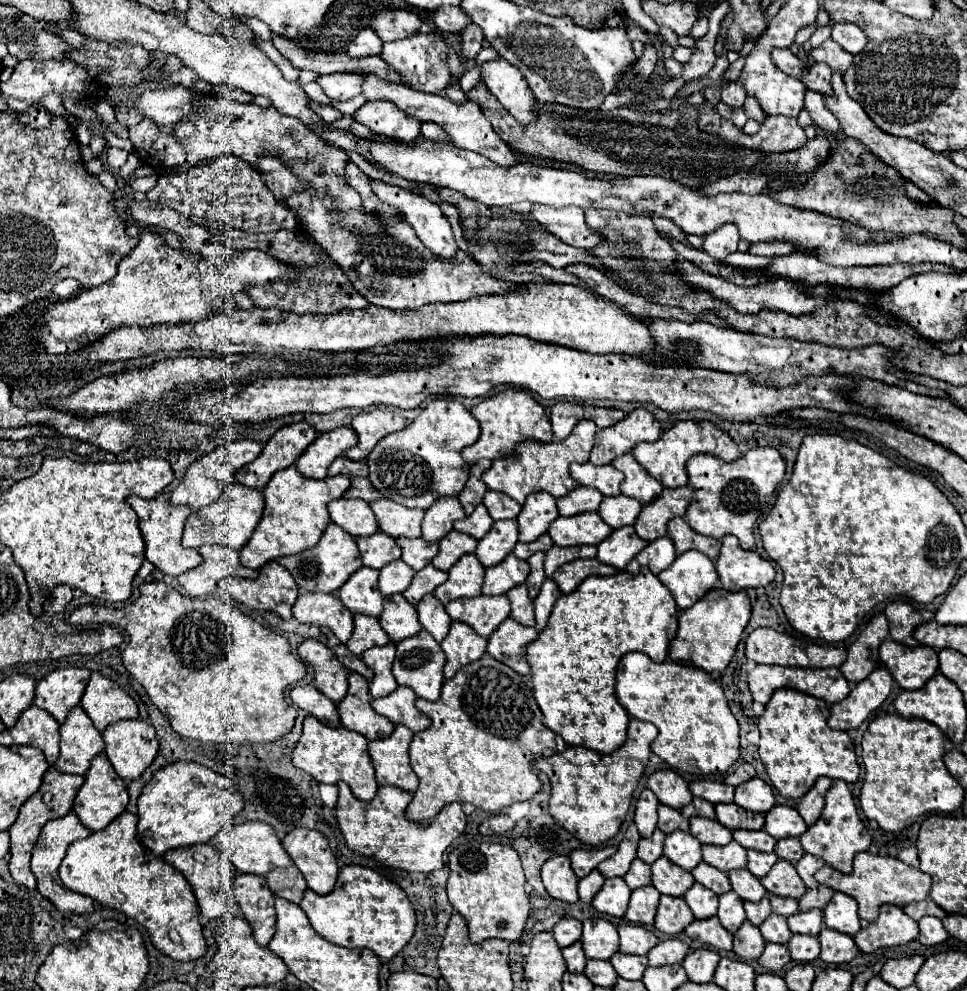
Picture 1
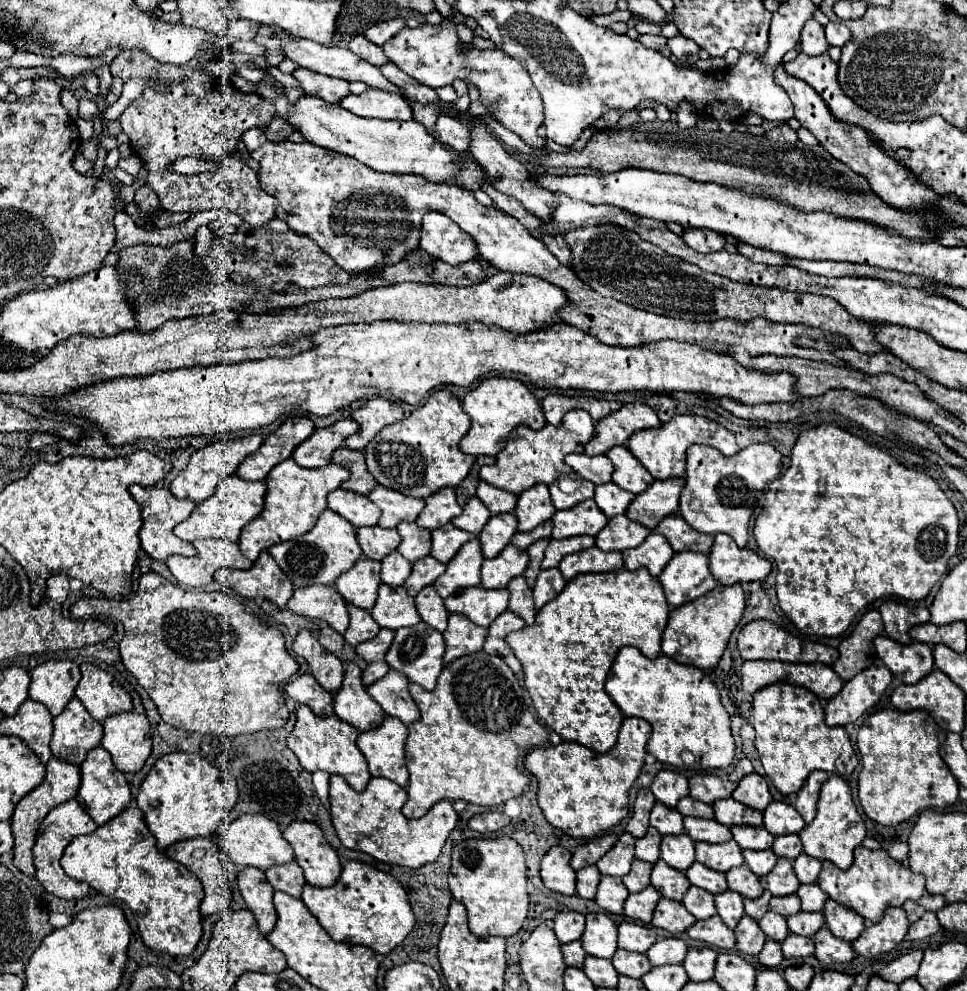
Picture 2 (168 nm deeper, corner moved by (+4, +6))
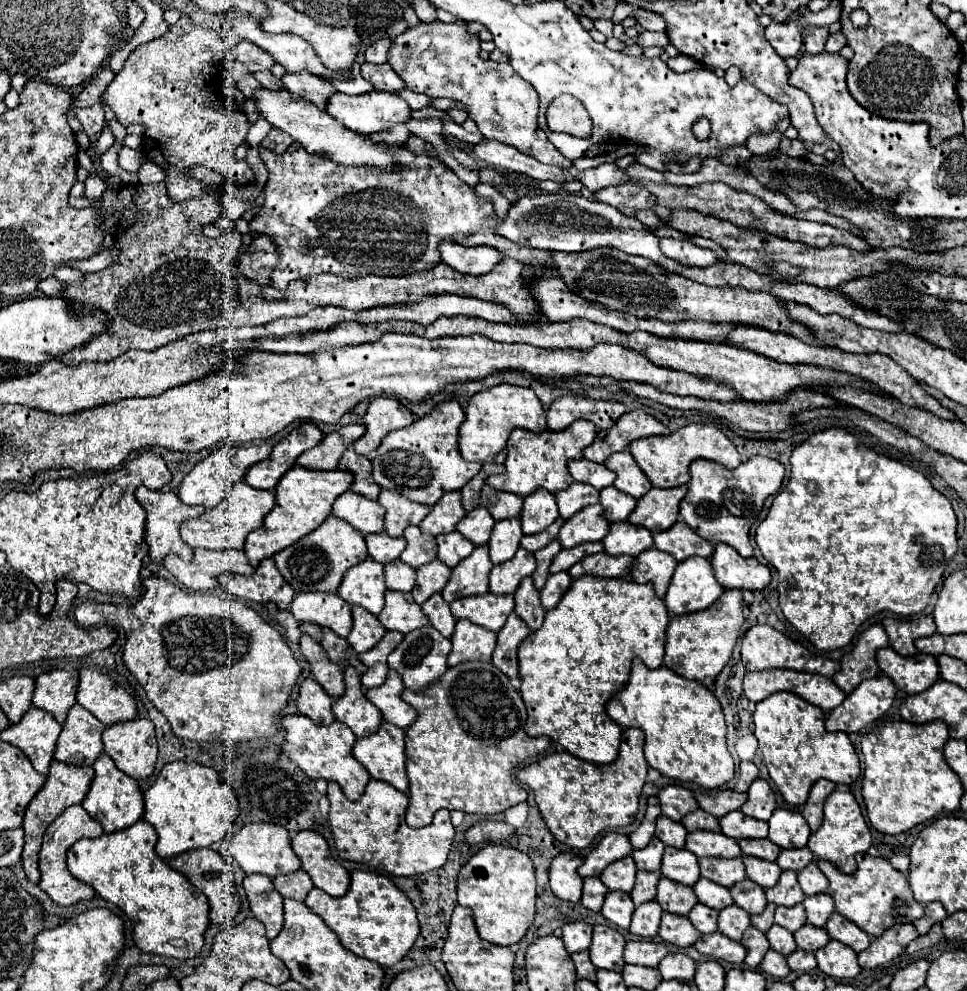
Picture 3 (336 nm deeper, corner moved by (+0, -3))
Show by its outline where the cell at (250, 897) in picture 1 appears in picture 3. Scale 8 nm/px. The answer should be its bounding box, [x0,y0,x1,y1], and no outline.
[244,875,284,939]

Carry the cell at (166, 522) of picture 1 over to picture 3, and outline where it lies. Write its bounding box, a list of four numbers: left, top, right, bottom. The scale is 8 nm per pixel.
[136,487,204,561]

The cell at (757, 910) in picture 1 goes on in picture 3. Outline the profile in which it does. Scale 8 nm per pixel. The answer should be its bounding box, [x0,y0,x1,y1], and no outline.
[752,903,776,933]

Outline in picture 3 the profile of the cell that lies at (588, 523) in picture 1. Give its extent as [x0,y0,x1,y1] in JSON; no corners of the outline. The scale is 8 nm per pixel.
[558,503,610,549]

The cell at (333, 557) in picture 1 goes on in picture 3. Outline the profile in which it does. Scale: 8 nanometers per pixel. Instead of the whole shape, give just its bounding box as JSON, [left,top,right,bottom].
[274,515,368,593]

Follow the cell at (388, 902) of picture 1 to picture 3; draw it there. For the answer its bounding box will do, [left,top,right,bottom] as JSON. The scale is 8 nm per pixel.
[304,869,420,967]

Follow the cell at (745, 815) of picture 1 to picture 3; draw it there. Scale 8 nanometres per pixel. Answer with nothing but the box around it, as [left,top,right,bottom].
[720,811,768,839]

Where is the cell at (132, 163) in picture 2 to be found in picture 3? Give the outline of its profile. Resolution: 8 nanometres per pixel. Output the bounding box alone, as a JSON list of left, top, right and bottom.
[118,145,142,173]

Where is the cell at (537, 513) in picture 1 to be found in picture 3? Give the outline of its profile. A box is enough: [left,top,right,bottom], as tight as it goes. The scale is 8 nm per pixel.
[522,489,558,535]

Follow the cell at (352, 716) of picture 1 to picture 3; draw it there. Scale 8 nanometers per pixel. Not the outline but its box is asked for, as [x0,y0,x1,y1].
[332,667,382,737]

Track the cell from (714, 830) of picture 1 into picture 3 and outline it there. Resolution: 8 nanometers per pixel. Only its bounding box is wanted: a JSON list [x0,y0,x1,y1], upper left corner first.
[686,831,742,859]

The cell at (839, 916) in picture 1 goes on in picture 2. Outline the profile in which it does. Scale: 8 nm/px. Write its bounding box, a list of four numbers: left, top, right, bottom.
[822,898,864,942]

